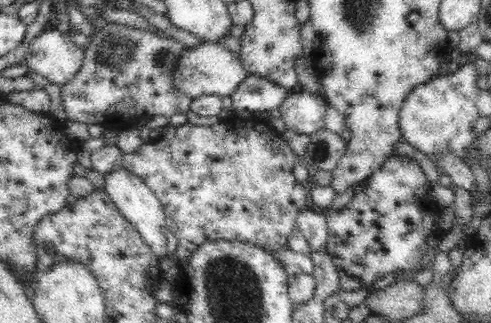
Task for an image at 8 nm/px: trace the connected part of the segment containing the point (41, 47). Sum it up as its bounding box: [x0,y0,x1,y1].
[26,29,84,86]

